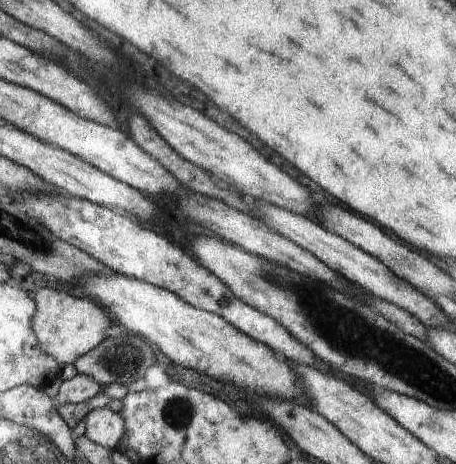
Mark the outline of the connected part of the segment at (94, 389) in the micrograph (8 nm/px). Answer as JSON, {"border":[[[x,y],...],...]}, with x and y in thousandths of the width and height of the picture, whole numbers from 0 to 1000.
{"border":[[[173,806],[140,823],[125,862],[132,871],[180,871],[211,858],[226,838],[226,828],[211,813]]]}

